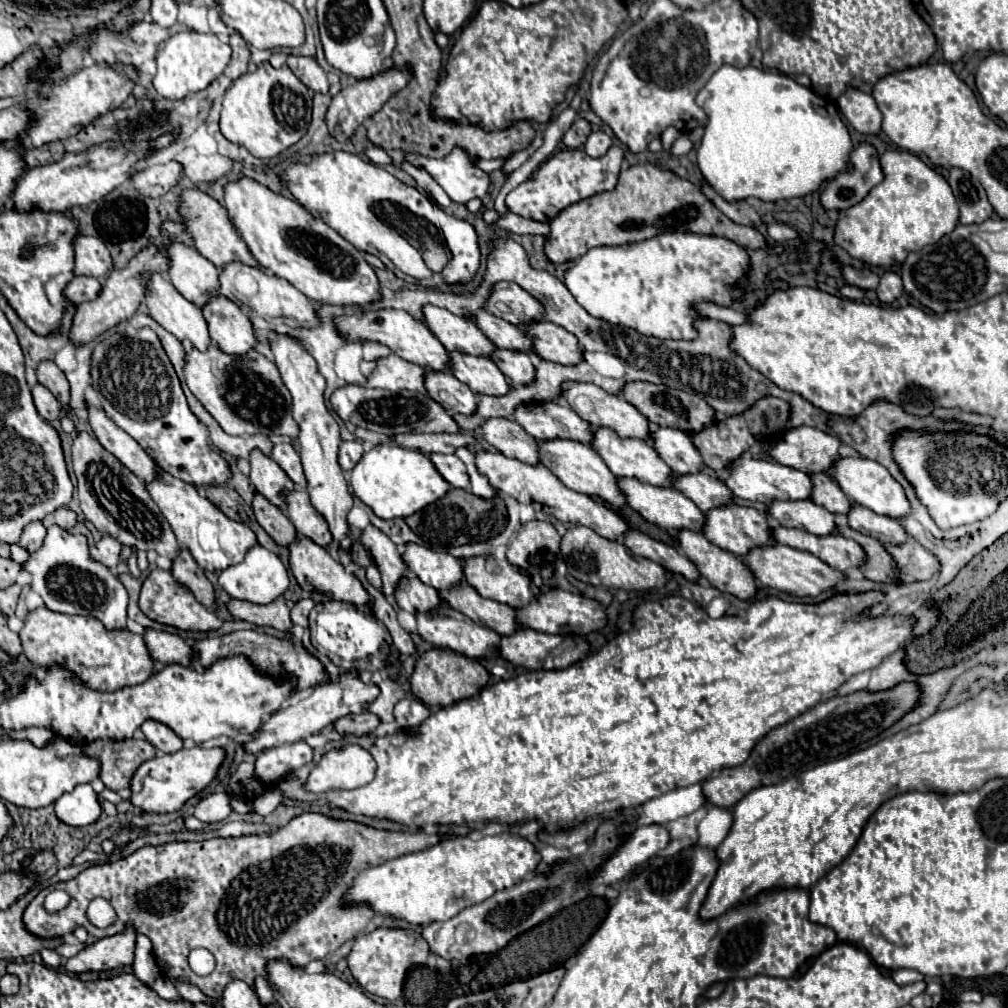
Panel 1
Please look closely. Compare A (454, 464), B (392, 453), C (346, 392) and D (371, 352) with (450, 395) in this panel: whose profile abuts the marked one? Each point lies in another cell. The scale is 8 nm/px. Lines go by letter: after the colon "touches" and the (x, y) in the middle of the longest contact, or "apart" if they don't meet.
A: apart
B: apart
C: touches (440, 404)
D: apart

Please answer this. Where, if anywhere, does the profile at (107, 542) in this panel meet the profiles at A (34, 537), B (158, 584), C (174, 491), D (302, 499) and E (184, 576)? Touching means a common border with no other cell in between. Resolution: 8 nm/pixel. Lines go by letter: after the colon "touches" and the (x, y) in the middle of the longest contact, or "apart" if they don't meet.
A: apart
B: apart
C: apart
D: apart
E: apart

